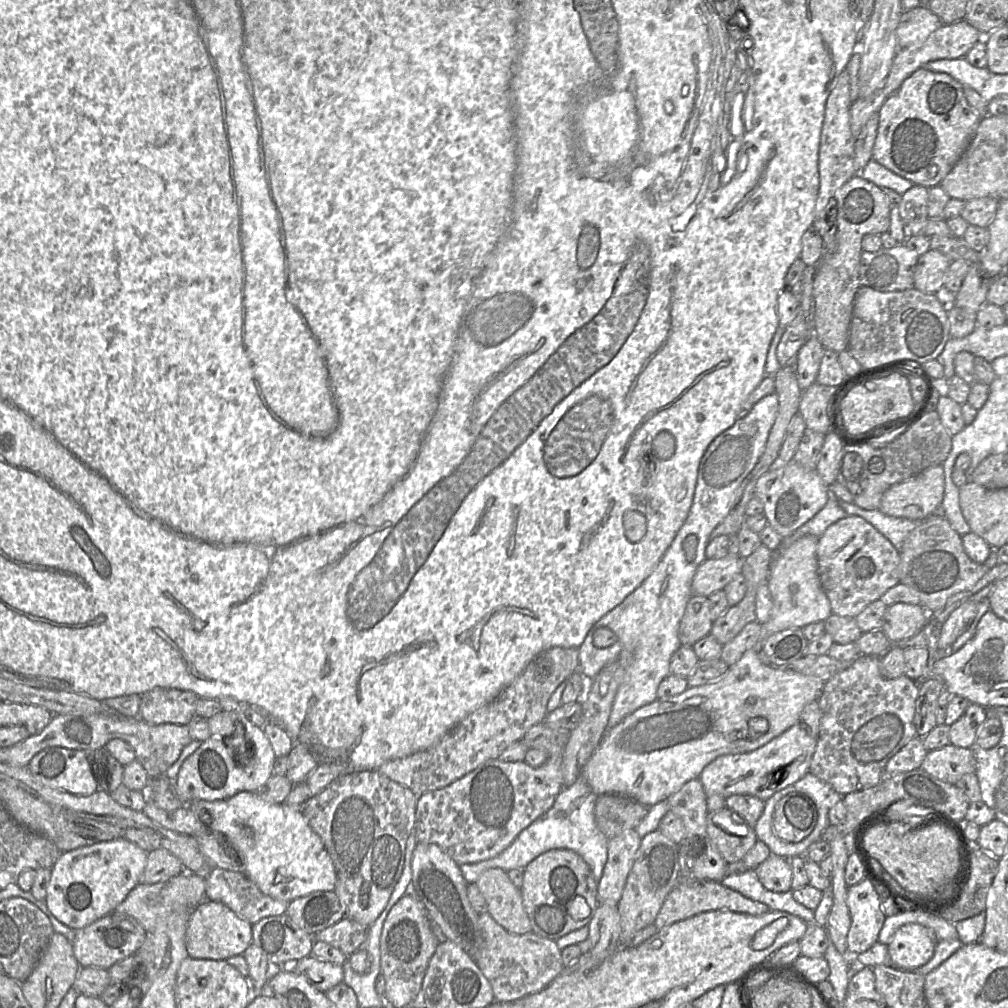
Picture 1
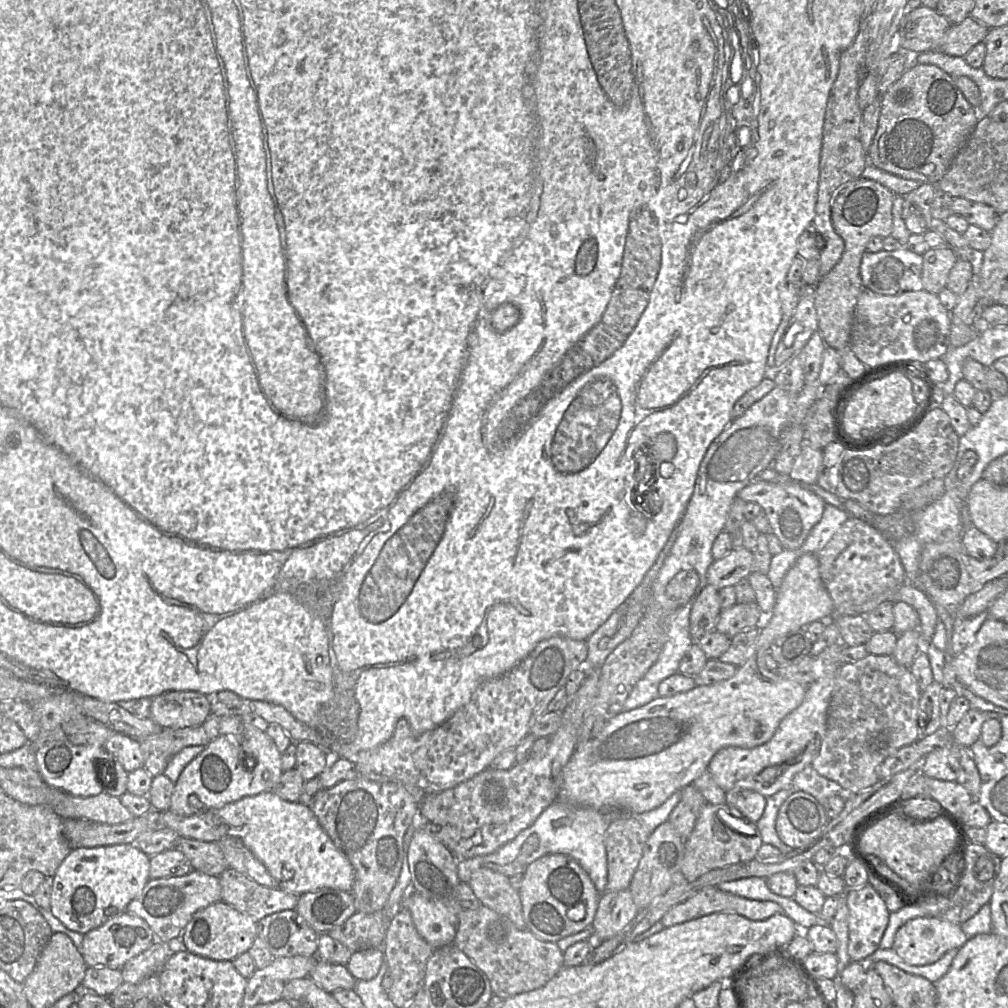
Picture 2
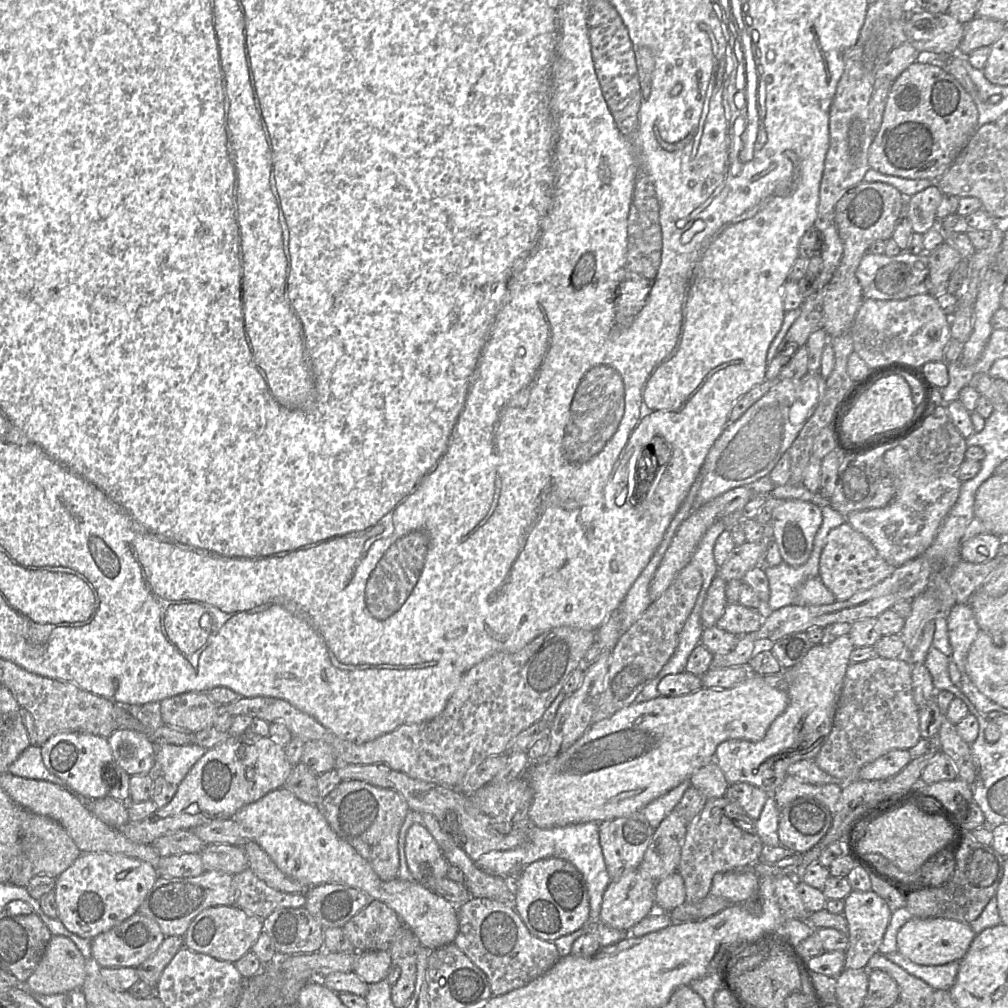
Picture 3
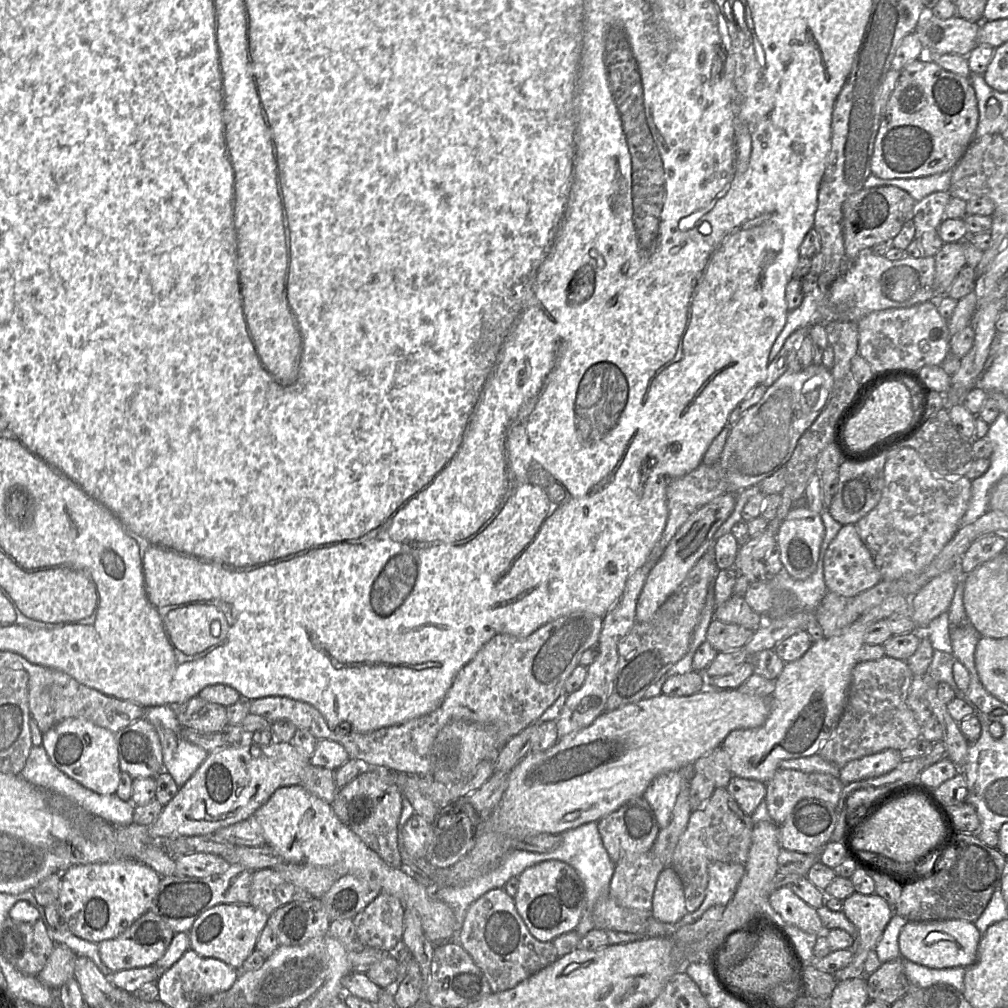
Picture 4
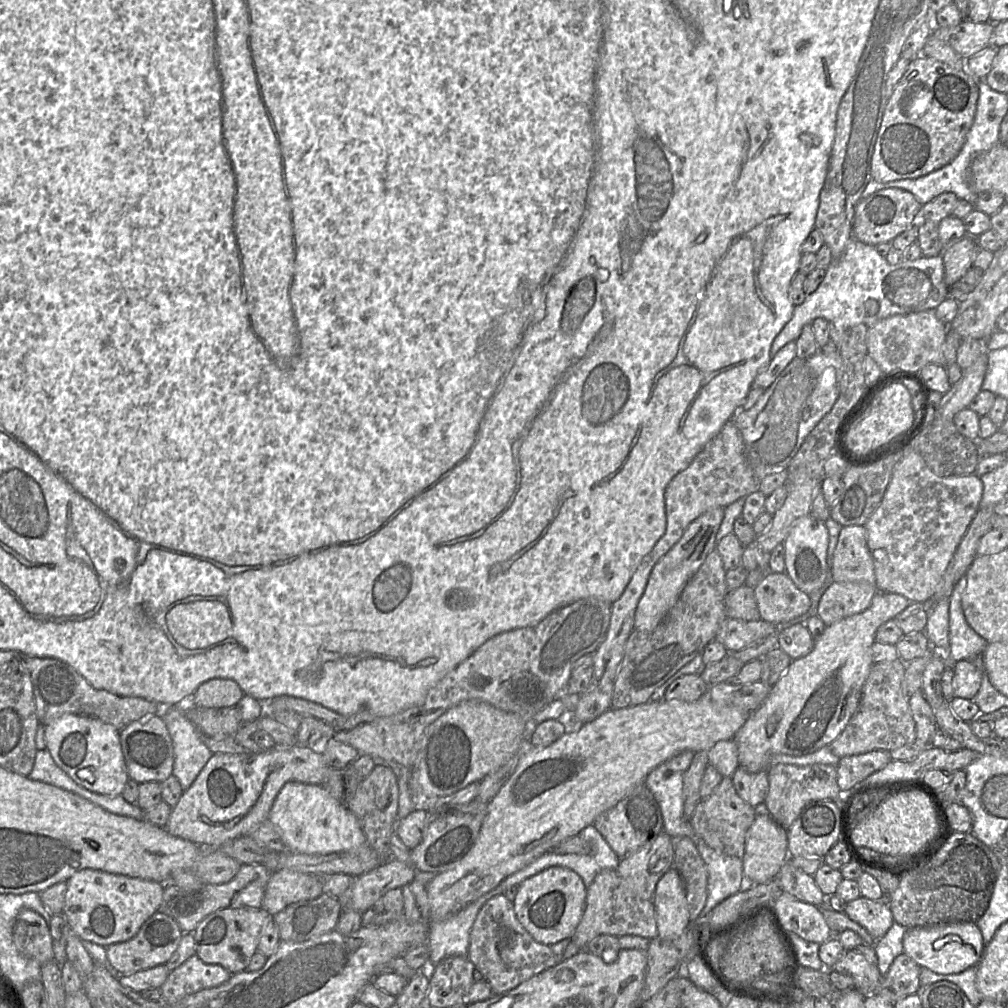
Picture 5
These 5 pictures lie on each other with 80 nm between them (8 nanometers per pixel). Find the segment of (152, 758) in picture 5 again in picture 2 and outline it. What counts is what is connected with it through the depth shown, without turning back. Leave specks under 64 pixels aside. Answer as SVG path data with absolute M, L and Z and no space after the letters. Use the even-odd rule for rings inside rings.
M115 732L106 741L104 749L118 760L128 773L143 767L144 757L137 739Z

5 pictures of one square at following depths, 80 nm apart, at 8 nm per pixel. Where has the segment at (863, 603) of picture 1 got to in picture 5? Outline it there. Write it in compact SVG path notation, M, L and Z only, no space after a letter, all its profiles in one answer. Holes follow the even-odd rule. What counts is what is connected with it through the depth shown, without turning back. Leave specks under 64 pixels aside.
M864 526L842 527L829 571L832 582L875 583L874 564Z

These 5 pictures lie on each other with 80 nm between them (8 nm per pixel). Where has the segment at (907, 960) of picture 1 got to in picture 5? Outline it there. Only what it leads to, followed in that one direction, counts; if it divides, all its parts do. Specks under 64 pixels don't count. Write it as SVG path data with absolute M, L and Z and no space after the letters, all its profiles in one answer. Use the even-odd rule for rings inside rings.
M956 922L907 929L903 937L903 953L919 967L937 974L957 974L980 961L984 943L975 922Z

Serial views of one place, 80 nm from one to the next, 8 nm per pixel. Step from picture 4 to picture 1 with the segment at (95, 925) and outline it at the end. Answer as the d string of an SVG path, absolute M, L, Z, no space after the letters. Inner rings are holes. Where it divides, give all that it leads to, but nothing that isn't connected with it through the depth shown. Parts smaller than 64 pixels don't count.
M124 837L63 852L51 869L47 907L61 923L74 930L113 913L130 891L141 883L147 855Z

